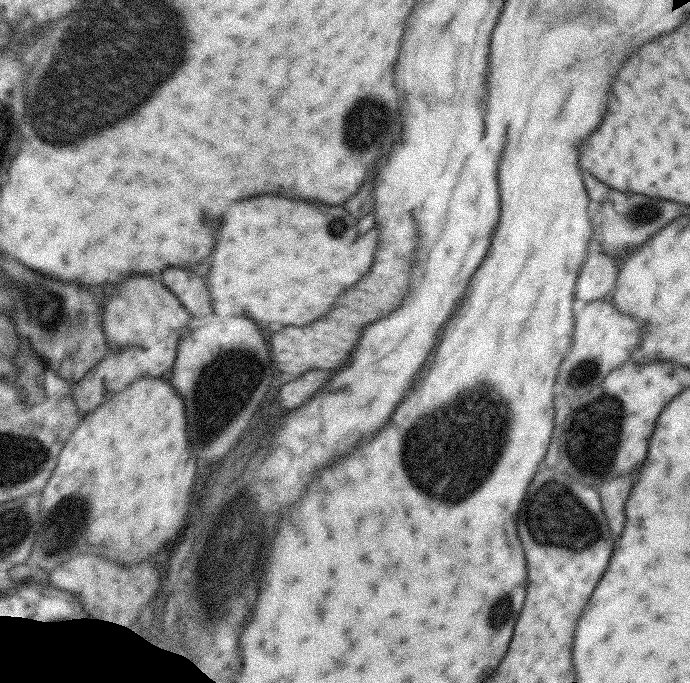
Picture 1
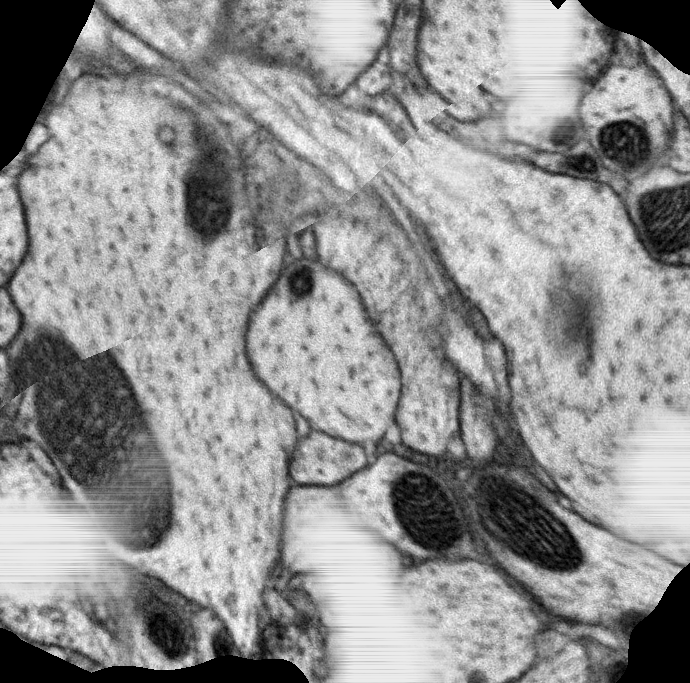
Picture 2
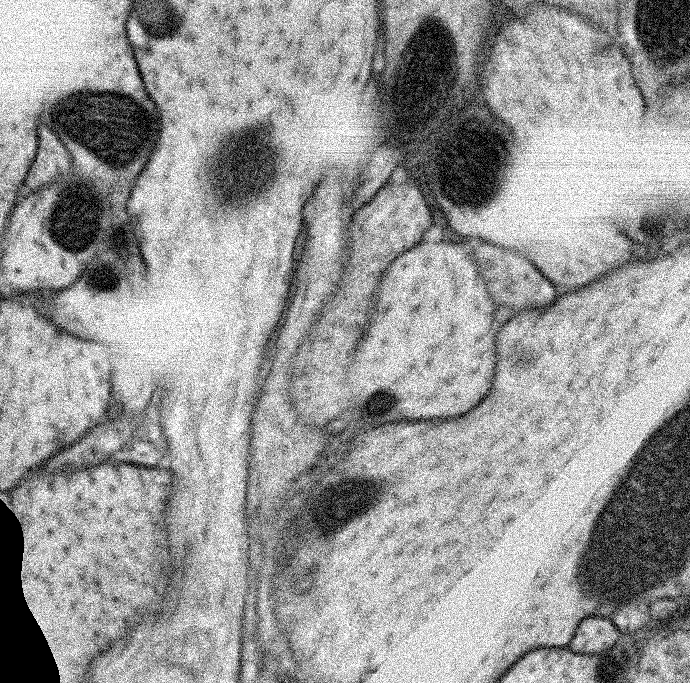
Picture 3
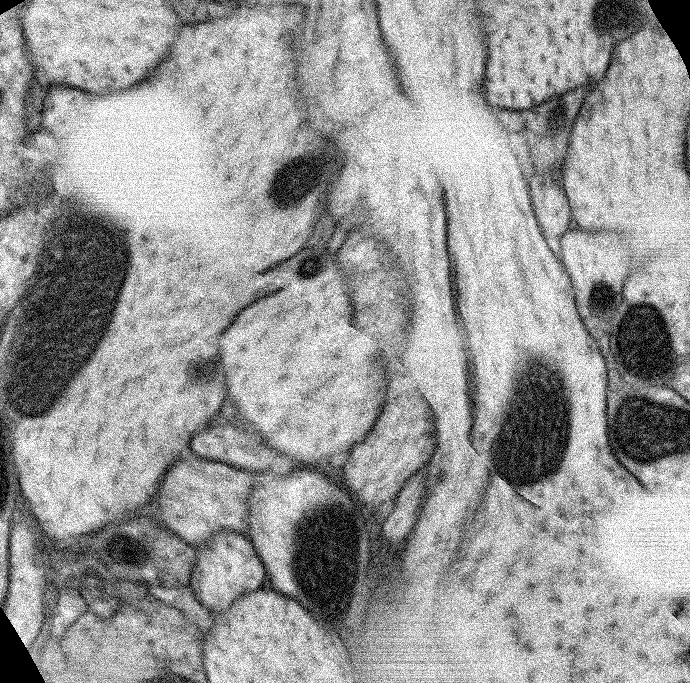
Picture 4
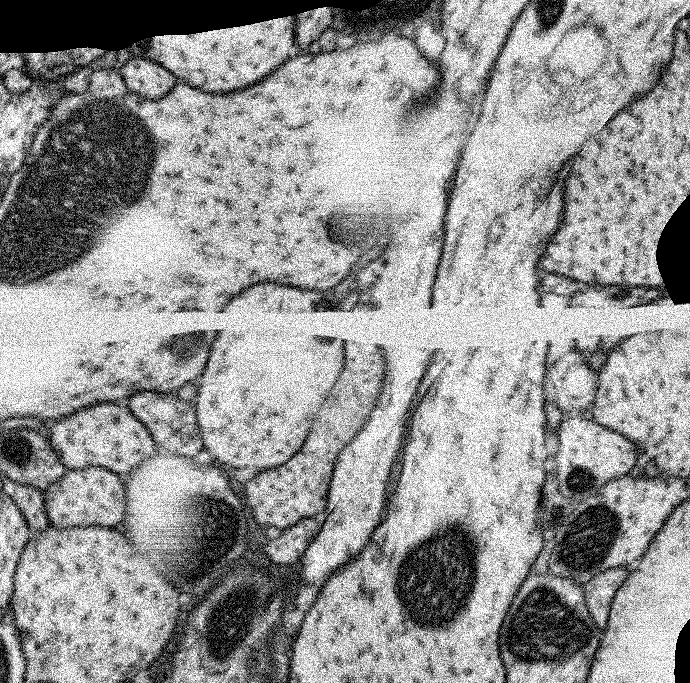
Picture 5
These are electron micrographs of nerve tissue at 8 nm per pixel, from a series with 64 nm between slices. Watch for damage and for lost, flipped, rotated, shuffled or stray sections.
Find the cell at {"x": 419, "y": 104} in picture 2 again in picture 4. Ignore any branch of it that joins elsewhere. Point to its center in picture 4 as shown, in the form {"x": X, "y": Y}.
{"x": 549, "y": 202}

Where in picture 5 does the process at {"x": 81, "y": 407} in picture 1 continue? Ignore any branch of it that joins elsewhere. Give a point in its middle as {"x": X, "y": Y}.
{"x": 30, "y": 502}

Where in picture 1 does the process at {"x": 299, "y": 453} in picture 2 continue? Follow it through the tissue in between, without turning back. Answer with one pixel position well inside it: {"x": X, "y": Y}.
{"x": 191, "y": 291}

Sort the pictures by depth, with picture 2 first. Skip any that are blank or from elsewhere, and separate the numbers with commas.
2, 3, 5, 4, 1

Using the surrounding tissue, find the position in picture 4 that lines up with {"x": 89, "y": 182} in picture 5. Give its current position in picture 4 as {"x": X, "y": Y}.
{"x": 83, "y": 280}

